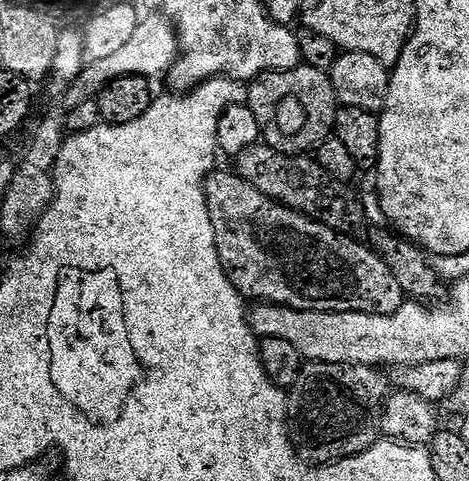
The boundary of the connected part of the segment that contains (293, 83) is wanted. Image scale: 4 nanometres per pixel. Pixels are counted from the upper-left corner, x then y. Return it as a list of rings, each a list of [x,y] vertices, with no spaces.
[[[299,65],[291,71],[268,71],[265,75],[258,76],[248,87],[248,106],[258,122],[260,139],[265,146],[282,155],[301,156],[302,151],[317,148],[334,130],[334,116],[340,110],[340,104],[334,86],[330,84],[330,76],[327,72]]]

